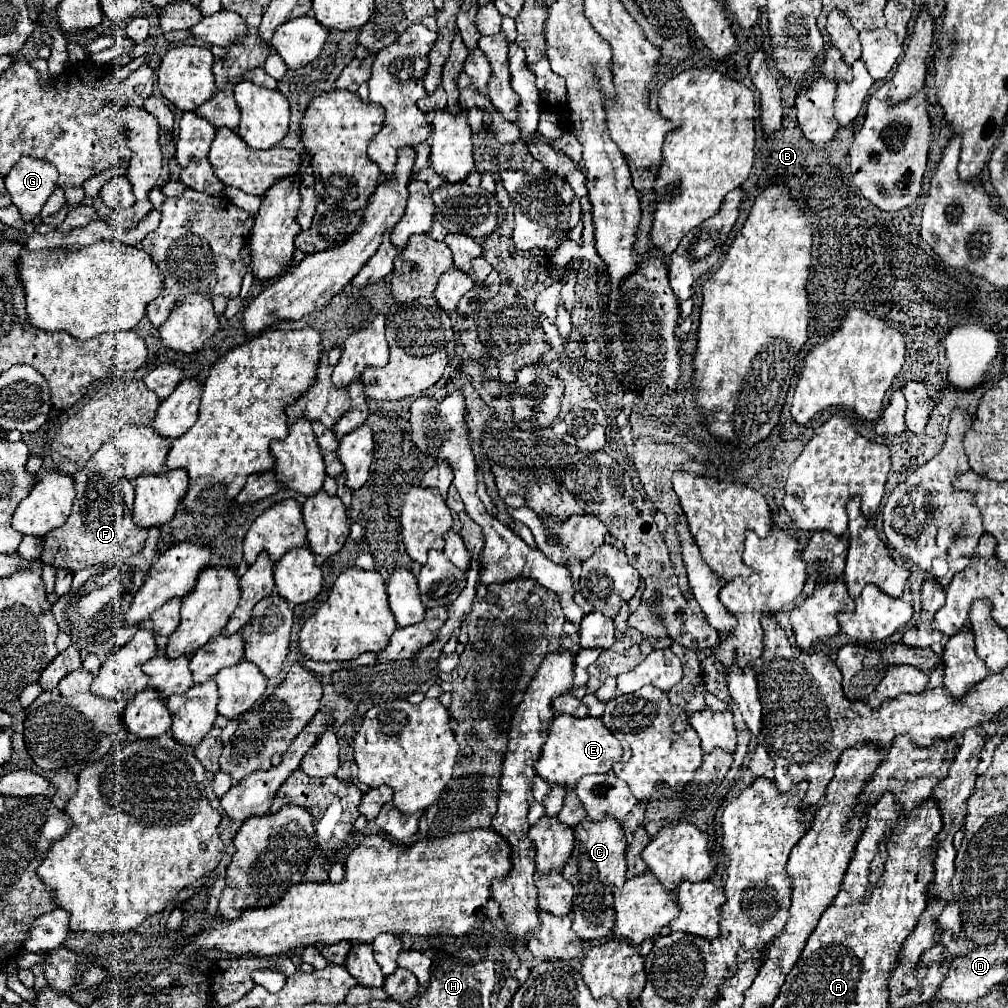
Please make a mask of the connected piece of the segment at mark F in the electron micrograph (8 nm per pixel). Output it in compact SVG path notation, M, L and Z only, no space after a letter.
M105 439L101 449L85 463L85 467L73 477L75 479L75 501L73 511L65 525L49 531L45 535L45 549L41 555L43 563L79 571L105 559L125 559L137 553L147 531L133 521L133 497L135 489L123 475L121 455L115 447L115 439Z

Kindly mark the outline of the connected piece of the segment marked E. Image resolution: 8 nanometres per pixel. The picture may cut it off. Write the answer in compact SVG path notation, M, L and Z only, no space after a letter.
M557 715L553 727L549 727L549 741L541 749L541 759L535 765L535 771L549 785L575 787L581 777L589 773L607 773L615 761L629 759L629 747L615 739L601 719L585 717L575 719L571 715Z

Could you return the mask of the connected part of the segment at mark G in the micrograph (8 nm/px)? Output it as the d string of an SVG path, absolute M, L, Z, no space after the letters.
M21 157L15 163L15 167L9 171L9 175L5 175L5 187L11 195L13 205L17 205L17 209L21 211L23 221L33 221L41 213L41 209L43 209L45 201L49 199L49 195L53 193L53 189L57 187L57 169L45 159Z

